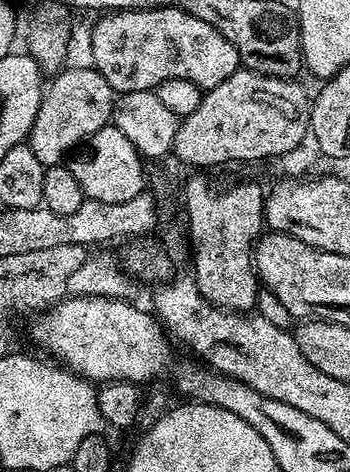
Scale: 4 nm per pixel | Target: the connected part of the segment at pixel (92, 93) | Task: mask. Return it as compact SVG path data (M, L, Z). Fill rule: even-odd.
M69 65L50 79L53 80L50 83L48 80L44 88L39 113L35 113L27 140L31 153L39 157L45 168L58 166L70 152L90 139L96 131L106 127L112 120L115 102L115 92L111 85L107 85L107 77L100 75L92 65Z

